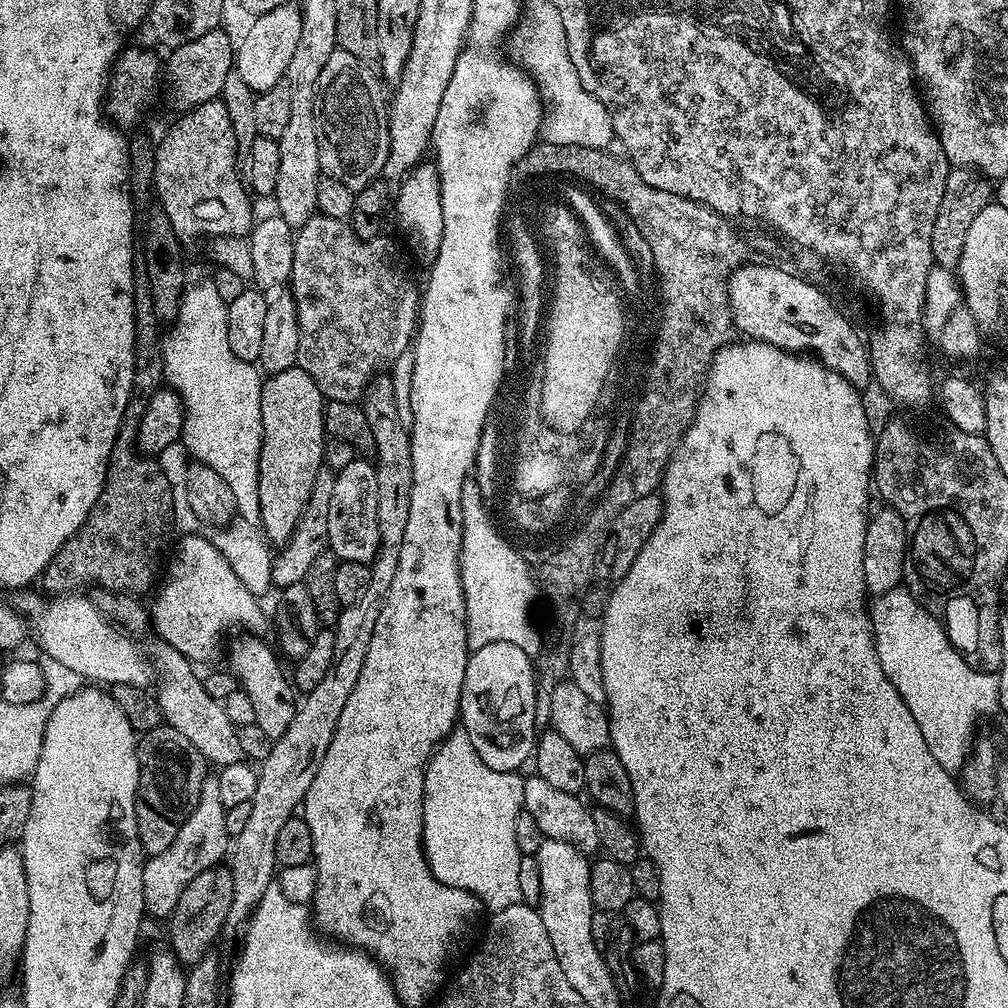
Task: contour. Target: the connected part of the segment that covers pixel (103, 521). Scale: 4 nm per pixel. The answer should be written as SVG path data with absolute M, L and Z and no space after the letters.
M143 259L134 262L134 382L132 396L124 411L112 453L108 473L98 502L84 519L84 525L58 550L42 577L48 594L72 594L87 584L109 588L112 594L144 592L158 580L162 561L174 540L172 511L174 502L170 483L155 459L141 454L136 446L140 423L148 409L148 400L165 383L162 328L156 319L154 298L148 285L148 268Z

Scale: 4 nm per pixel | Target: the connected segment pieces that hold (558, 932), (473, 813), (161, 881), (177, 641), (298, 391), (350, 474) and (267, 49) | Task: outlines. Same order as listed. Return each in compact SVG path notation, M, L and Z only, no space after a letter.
M545 839L535 857L541 874L542 894L538 911L542 926L546 926L546 934L550 934L550 946L554 946L558 966L562 966L566 982L570 982L578 994L583 994L586 990L602 988L610 979L610 968L601 949L584 940L584 928L592 928L588 923L588 908L592 900L580 900L580 868L576 868L576 854L579 851L579 848L561 840Z
M460 726L453 728L452 733L437 744L435 752L428 759L428 767L424 770L424 855L428 858L430 870L438 878L438 882L473 892L489 913L501 912L506 910L506 906L521 903L518 882L521 855L518 850L518 842L514 842L514 822L524 806L524 780L518 777L516 772L499 772L486 766L486 762L482 762L482 758L478 758L478 750L474 750L474 742L470 742L470 738Z
M215 778L205 780L202 794L198 798L198 806L186 818L182 830L178 830L178 838L162 850L162 854L148 856L144 861L142 874L142 894L147 915L171 917L174 906L178 906L178 898L182 898L182 890L202 874L202 870L210 870L221 863L220 860L229 855L230 837L224 825L226 809L222 802L222 794L218 794L218 782Z
M195 532L195 533L183 533L176 541L175 544L171 547L167 562L164 566L164 573L159 585L159 592L156 596L156 600L154 602L153 608L150 608L150 622L152 625L152 628L158 632L158 637L163 643L168 643L176 650L178 650L182 655L187 657L188 660L192 661L193 663L199 664L199 662L208 662L212 659L214 659L217 654L218 650L220 648L220 638L222 636L222 633L224 633L226 630L232 630L234 628L244 628L243 631L246 631L250 634L262 634L263 631L266 628L266 618L264 615L262 615L262 610L260 608L261 603L259 602L259 599L257 599L255 596L250 594L248 592L247 588L245 588L238 580L236 574L232 572L232 568L230 568L228 562L226 562L224 556L220 554L220 552L216 549L216 547L211 542L211 539L209 537L202 537L200 536L201 533Z
M299 366L287 368L285 372L271 373L261 383L260 386L260 417L262 418L262 446L260 447L260 461L258 462L258 502L260 503L260 523L263 537L269 545L283 546L287 544L288 539L294 534L294 526L298 522L298 518L302 514L302 510L306 506L306 502L310 498L310 490L314 490L314 478L319 474L324 463L324 446L326 441L326 433L324 430L324 406L326 397L318 390L318 386L314 382L314 378L310 378L310 374L306 374Z
M354 459L345 469L335 473L334 494L330 498L328 519L328 548L337 561L371 565L378 542L378 486L376 466L371 459Z
M286 2L278 6L278 10L270 10L251 22L253 24L249 26L244 41L241 44L239 41L235 49L234 72L240 76L242 84L259 94L285 79L290 58L294 58L294 46L298 46L298 38L302 34L302 18L300 8Z

